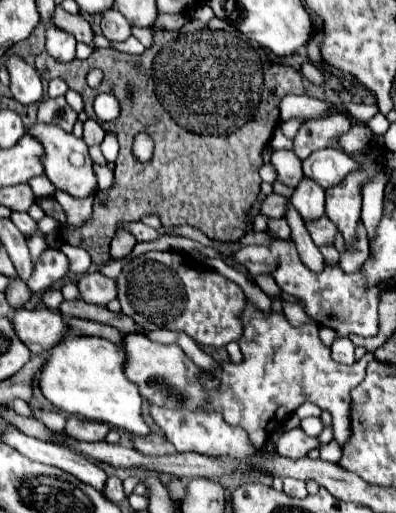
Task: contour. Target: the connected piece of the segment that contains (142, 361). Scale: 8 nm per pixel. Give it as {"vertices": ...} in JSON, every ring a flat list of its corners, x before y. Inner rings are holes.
{"vertices":[[247,300,245,310,241,312,241,324,243,334,239,338,239,348,243,352,243,360,239,364,235,362,219,362,213,370,203,370,197,364,193,364,187,354,177,344,155,344,147,340,143,334,133,332,125,334,125,352,129,354,125,362,125,374,129,380,137,382,141,386,141,396,155,406,161,408,179,408,179,410,209,410,223,414,225,422,231,426,239,426,247,432,249,442,257,448,263,448,269,434,283,422,289,414,293,414,303,402,317,404,321,410,327,410,333,418,333,434,337,444,345,444,349,438,349,390,357,386,365,378,365,366,373,360,373,354,367,352,361,362,345,366,333,362,329,348,319,340,319,326,317,324,303,324,303,326,291,326,283,312,271,310,265,314,259,310,251,300],[201,376,211,376,219,380,217,390,207,390,201,384]]}

